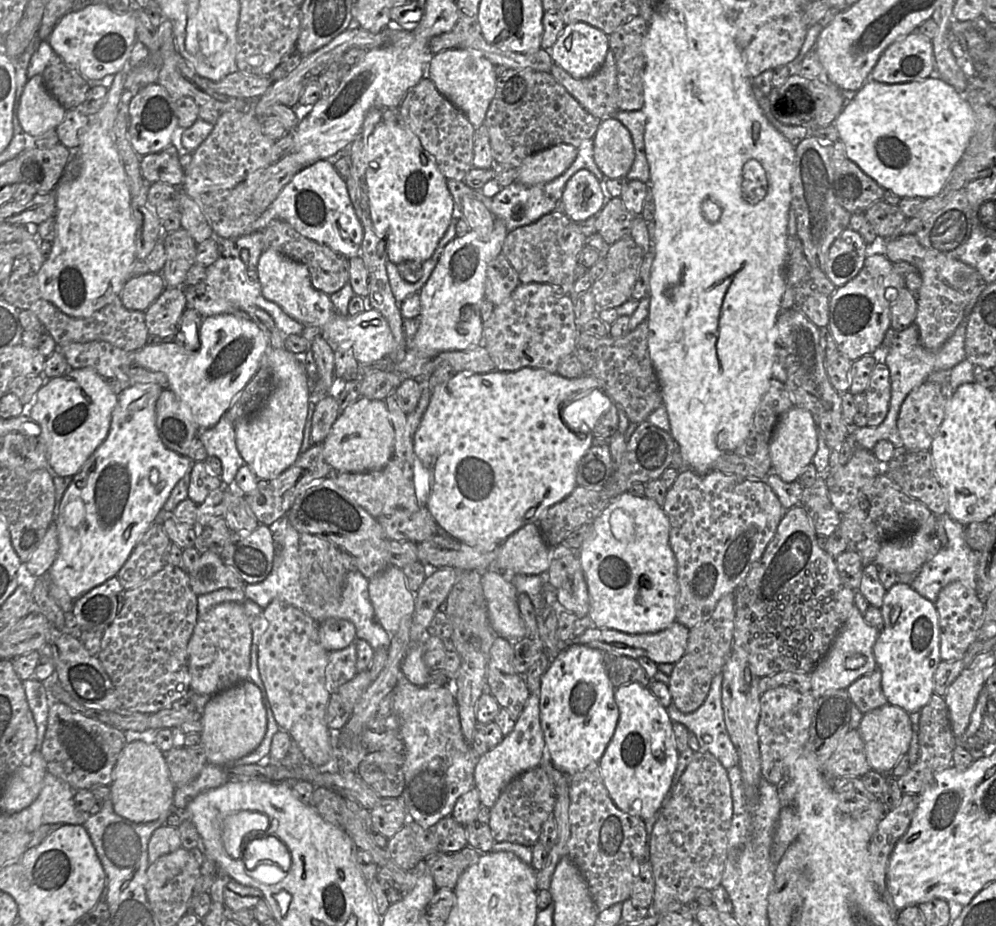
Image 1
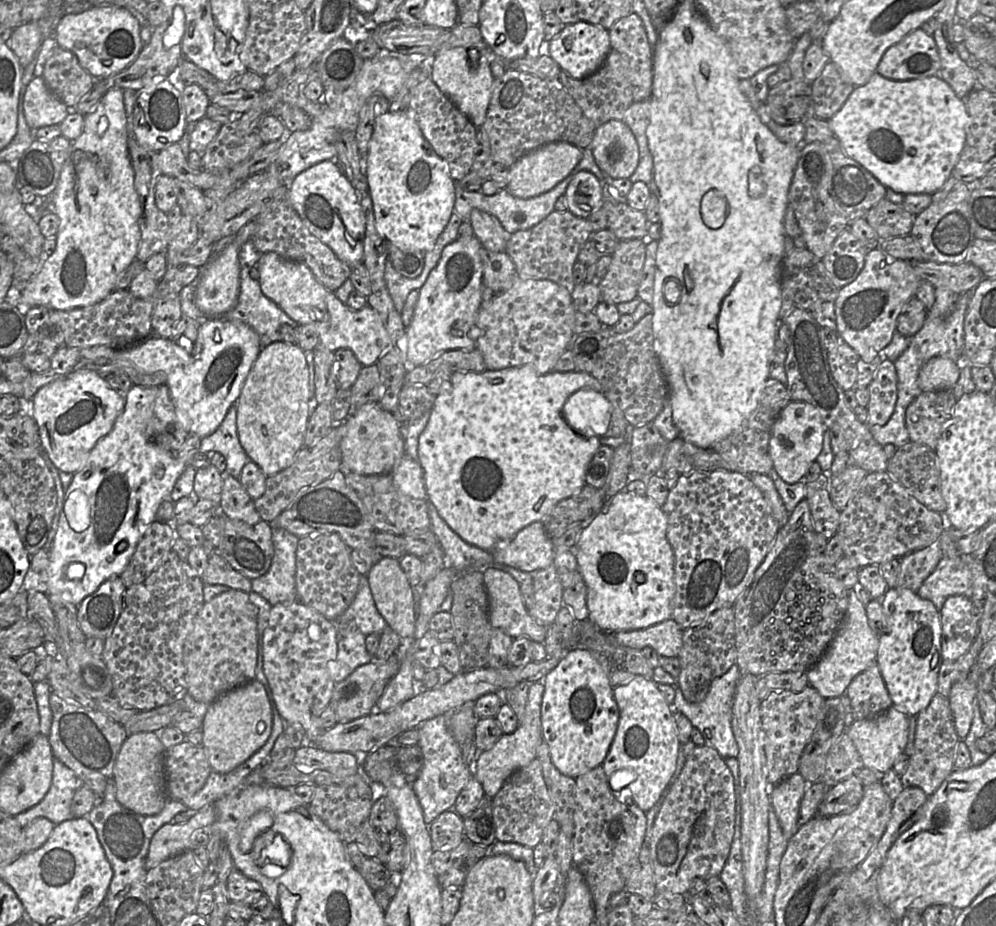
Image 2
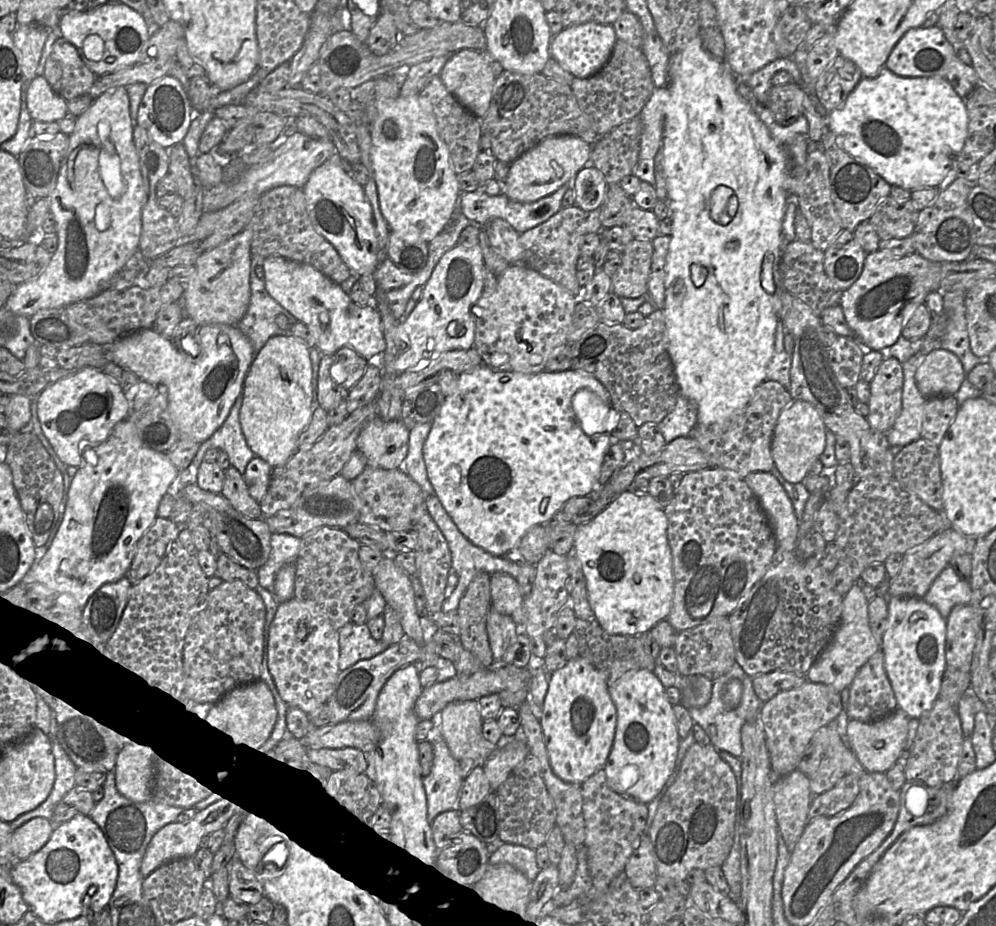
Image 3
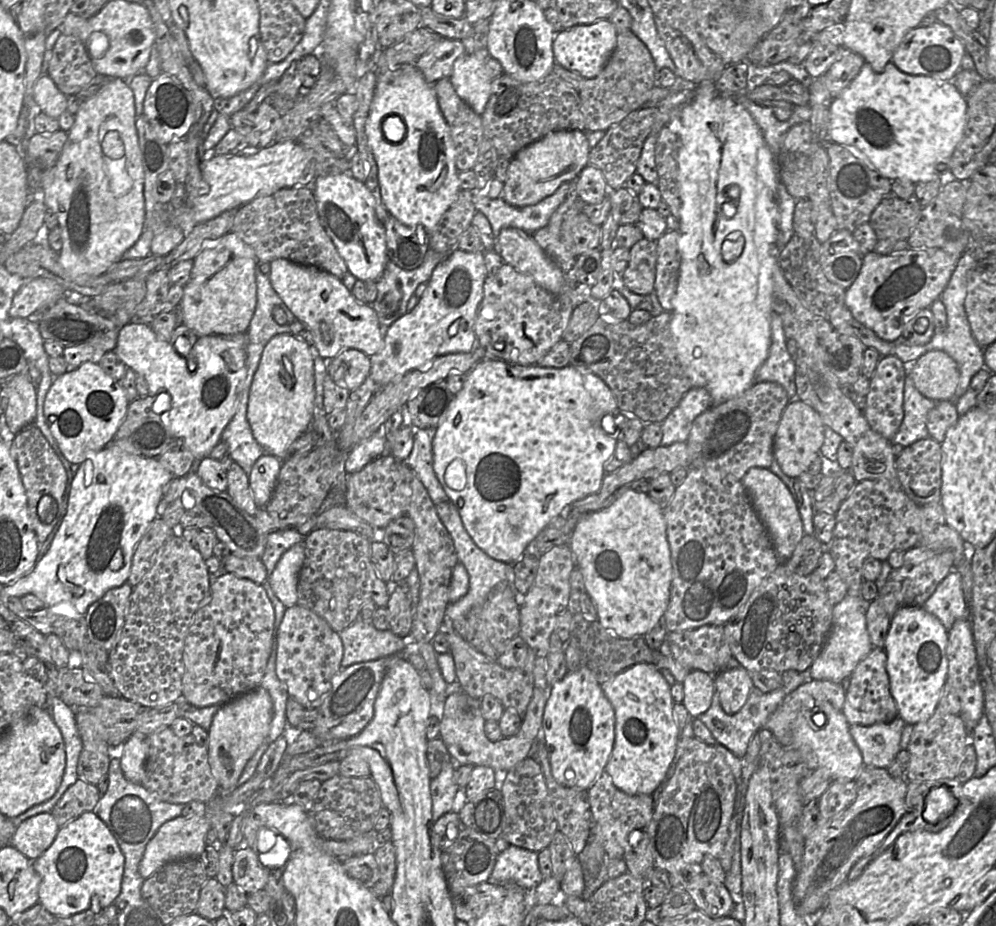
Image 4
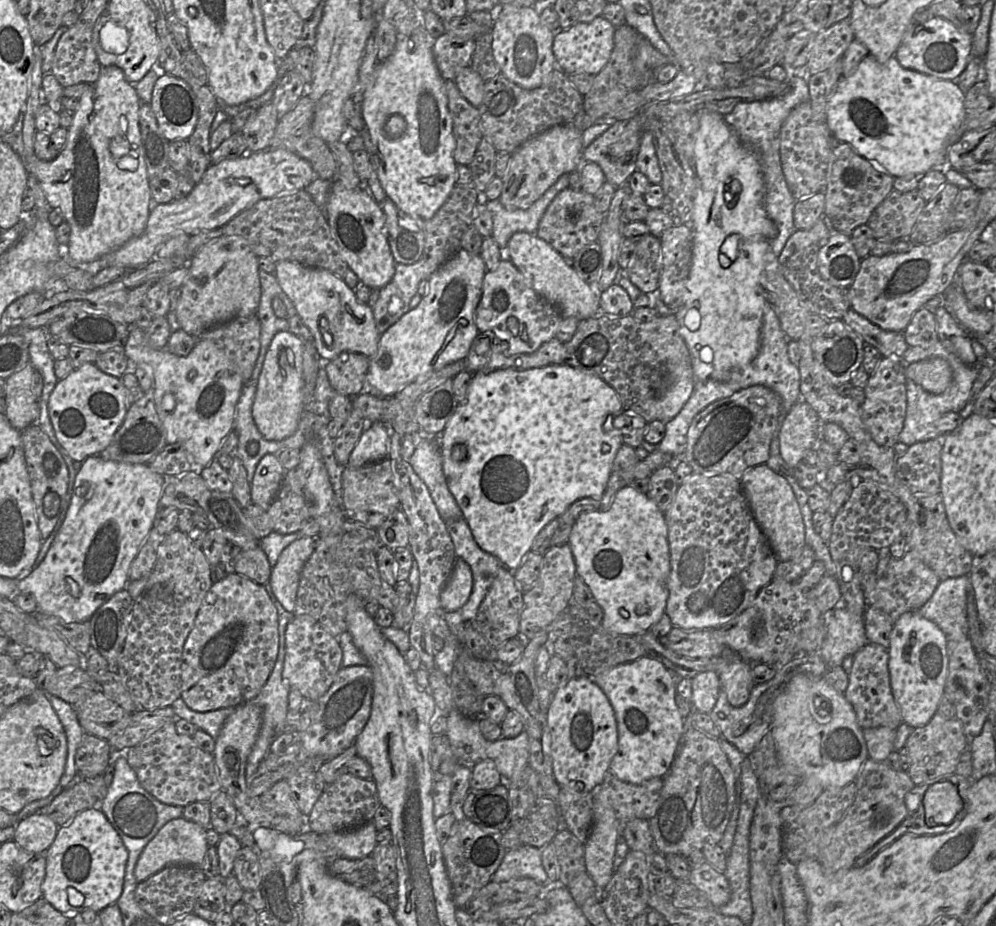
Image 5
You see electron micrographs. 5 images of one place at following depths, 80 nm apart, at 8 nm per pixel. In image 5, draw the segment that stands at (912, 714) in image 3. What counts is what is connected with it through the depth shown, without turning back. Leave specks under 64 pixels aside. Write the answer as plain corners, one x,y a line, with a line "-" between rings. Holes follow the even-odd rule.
917,611
902,614
893,625
888,647
888,669
894,700
902,722
912,728
926,725
937,712
948,674
947,637

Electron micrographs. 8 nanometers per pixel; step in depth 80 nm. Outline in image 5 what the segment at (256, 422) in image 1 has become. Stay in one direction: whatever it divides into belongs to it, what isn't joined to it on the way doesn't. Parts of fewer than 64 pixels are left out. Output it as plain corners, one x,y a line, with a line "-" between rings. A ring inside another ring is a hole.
290,331
276,333
267,350
252,406
254,422
267,440
281,441
293,435
307,406
302,374
305,341

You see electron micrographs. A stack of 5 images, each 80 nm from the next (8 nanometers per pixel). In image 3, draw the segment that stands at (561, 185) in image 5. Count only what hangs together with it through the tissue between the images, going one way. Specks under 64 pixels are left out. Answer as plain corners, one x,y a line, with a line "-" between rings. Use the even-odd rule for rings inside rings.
573,180
562,185
552,194
531,203
513,201
502,192
496,196
486,194
483,189
474,192
462,192
459,195
458,210
471,222
470,224
484,227
492,219
500,218
508,222
521,234
540,225
556,214
562,208
562,197
569,188
573,188

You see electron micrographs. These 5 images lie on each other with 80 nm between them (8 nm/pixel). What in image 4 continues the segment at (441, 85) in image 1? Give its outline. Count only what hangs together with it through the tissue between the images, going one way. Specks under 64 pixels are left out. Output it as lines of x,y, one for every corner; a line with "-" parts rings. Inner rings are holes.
465,53
456,59
449,77
457,95
480,116
489,100
492,81
484,60

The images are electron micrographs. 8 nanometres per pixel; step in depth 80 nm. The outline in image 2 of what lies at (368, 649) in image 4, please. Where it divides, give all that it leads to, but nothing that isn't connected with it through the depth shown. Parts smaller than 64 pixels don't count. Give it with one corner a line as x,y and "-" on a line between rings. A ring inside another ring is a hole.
359,630
338,639
336,658
329,662
329,673
334,683
338,683
349,676
358,666
372,660
365,647
364,635

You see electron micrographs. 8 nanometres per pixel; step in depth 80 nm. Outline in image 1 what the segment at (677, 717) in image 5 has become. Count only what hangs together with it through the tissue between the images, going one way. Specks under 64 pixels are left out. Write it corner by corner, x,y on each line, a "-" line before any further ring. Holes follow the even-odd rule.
639,683
616,688
615,701
619,707
619,721
598,763
615,805
630,815
647,820
660,808
677,769
679,752
673,721
649,688

